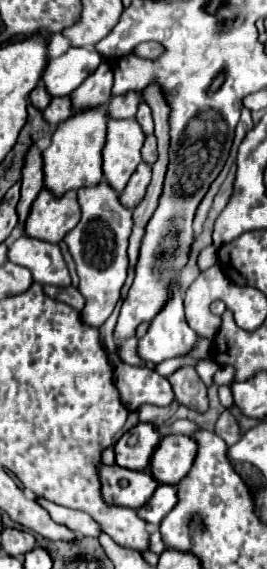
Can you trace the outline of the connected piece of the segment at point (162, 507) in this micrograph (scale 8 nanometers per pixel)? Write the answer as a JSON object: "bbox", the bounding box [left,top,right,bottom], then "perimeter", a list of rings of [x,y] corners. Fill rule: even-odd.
{"bbox":[138,485,178,525],"perimeter":[[[160,485],[156,489],[156,493],[152,495],[152,499],[142,507],[138,509],[138,517],[152,523],[152,525],[158,525],[166,513],[172,511],[172,507],[178,503],[178,497],[176,497],[176,487],[170,487],[170,485]]]}

